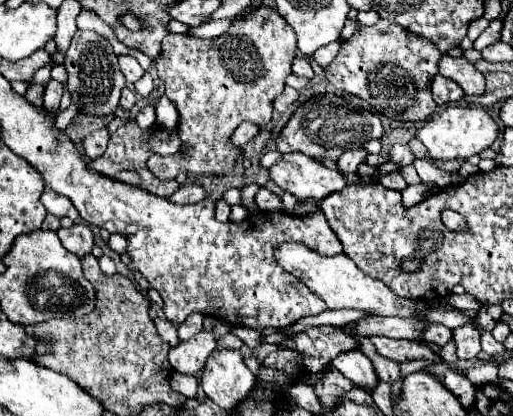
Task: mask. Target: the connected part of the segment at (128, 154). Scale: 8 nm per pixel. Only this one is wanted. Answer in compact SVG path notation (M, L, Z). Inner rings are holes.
M128 121L124 123L122 127L118 127L116 133L112 133L112 139L108 143L110 147L106 149L106 153L100 157L100 159L94 159L94 161L88 161L88 169L100 173L100 175L106 175L110 179L116 179L120 183L126 183L126 185L134 185L134 187L140 187L152 195L158 195L158 197L170 197L180 185L176 181L160 181L158 177L154 177L148 167L146 167L146 159L152 155L152 153L160 153L160 155L172 155L174 151L180 149L180 143L178 143L178 135L174 135L174 129L164 129L164 127L158 127L158 125L152 125L148 131L142 133L142 129L134 123L134 121Z

